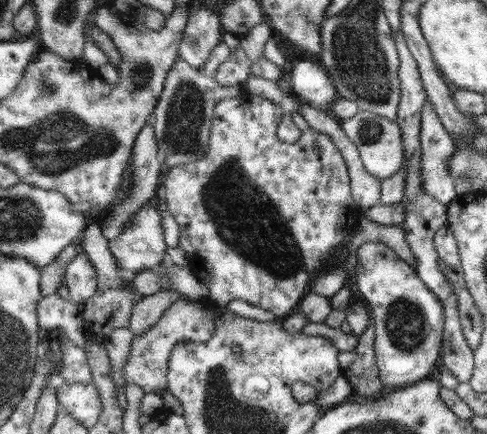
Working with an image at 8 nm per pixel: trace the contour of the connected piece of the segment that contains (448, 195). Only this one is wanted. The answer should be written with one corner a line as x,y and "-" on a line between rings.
428,99
421,113
420,123
421,185
425,193
433,195
447,207
457,196
454,178
447,171
457,145
441,124

